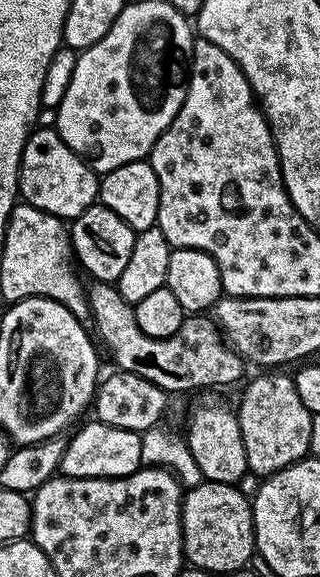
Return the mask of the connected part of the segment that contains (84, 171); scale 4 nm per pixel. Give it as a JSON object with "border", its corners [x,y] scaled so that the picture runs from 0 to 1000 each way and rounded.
{"border":[[[106,224],[78,246],[66,265],[66,295],[53,300],[53,326],[63,341],[88,355],[122,360],[159,374],[194,381],[244,378],[272,359],[294,355],[309,343],[309,303],[300,295],[284,293],[275,281],[253,269],[231,263],[206,246],[178,232],[175,224],[128,225]]]}

